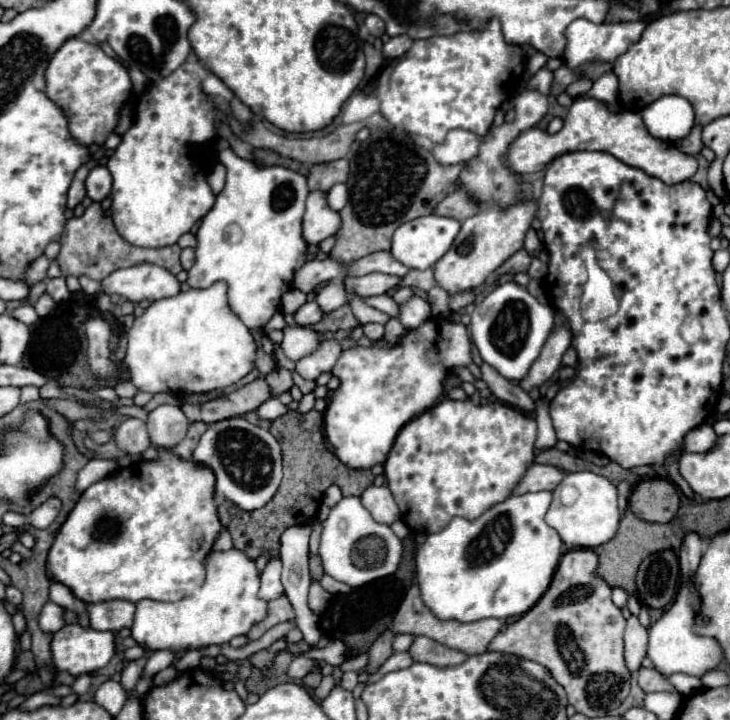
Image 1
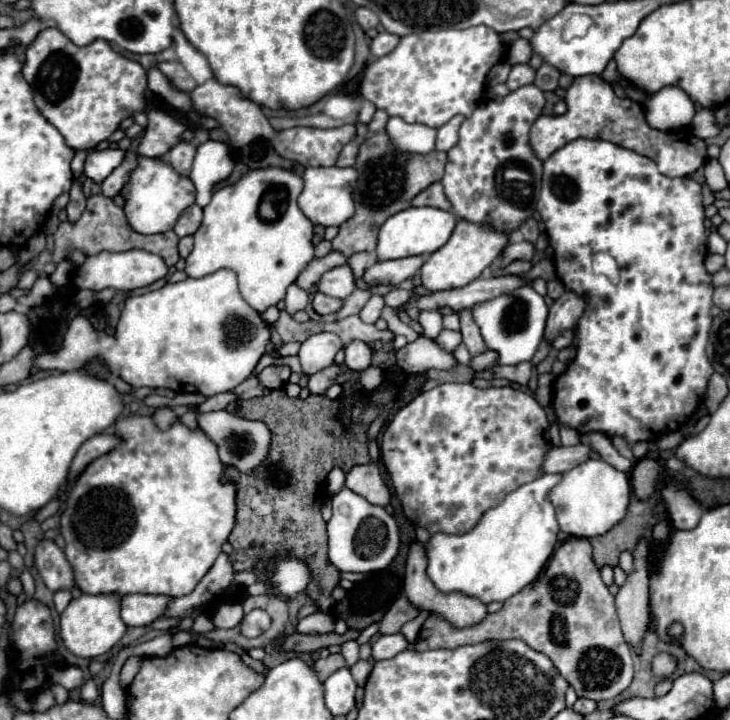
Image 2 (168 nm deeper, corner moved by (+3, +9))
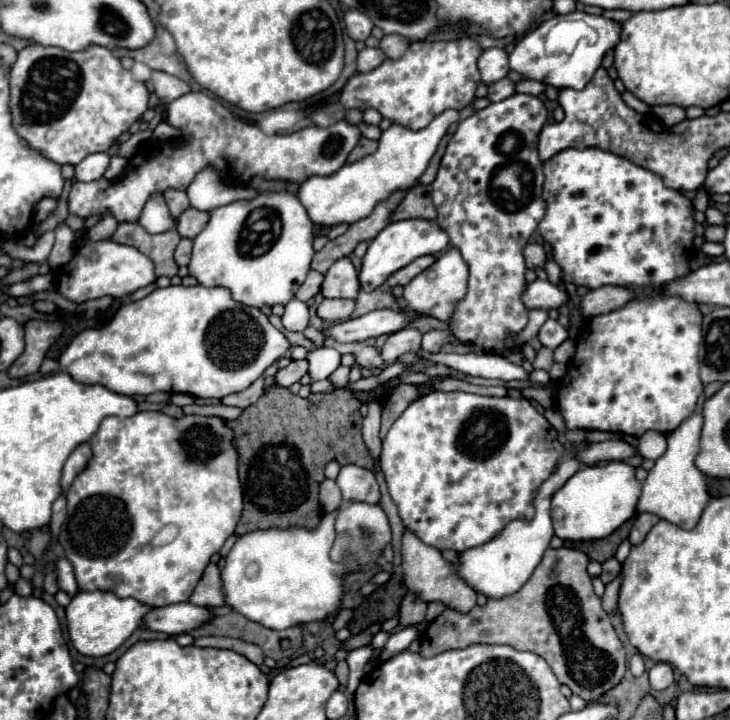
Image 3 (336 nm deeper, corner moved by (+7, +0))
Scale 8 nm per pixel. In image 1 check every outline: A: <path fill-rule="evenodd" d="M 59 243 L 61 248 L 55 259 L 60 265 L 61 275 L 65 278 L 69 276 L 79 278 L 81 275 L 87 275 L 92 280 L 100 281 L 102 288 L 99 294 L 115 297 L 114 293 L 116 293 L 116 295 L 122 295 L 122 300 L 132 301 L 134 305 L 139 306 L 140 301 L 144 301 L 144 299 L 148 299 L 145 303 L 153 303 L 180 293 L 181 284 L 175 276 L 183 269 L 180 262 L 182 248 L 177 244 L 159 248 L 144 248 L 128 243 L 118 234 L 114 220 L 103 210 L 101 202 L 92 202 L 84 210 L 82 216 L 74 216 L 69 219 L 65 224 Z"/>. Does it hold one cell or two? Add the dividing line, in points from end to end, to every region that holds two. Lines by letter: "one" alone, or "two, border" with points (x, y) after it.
A: two, border (174, 276), (166, 268), (144, 261), (127, 267), (116, 268), (100, 281)

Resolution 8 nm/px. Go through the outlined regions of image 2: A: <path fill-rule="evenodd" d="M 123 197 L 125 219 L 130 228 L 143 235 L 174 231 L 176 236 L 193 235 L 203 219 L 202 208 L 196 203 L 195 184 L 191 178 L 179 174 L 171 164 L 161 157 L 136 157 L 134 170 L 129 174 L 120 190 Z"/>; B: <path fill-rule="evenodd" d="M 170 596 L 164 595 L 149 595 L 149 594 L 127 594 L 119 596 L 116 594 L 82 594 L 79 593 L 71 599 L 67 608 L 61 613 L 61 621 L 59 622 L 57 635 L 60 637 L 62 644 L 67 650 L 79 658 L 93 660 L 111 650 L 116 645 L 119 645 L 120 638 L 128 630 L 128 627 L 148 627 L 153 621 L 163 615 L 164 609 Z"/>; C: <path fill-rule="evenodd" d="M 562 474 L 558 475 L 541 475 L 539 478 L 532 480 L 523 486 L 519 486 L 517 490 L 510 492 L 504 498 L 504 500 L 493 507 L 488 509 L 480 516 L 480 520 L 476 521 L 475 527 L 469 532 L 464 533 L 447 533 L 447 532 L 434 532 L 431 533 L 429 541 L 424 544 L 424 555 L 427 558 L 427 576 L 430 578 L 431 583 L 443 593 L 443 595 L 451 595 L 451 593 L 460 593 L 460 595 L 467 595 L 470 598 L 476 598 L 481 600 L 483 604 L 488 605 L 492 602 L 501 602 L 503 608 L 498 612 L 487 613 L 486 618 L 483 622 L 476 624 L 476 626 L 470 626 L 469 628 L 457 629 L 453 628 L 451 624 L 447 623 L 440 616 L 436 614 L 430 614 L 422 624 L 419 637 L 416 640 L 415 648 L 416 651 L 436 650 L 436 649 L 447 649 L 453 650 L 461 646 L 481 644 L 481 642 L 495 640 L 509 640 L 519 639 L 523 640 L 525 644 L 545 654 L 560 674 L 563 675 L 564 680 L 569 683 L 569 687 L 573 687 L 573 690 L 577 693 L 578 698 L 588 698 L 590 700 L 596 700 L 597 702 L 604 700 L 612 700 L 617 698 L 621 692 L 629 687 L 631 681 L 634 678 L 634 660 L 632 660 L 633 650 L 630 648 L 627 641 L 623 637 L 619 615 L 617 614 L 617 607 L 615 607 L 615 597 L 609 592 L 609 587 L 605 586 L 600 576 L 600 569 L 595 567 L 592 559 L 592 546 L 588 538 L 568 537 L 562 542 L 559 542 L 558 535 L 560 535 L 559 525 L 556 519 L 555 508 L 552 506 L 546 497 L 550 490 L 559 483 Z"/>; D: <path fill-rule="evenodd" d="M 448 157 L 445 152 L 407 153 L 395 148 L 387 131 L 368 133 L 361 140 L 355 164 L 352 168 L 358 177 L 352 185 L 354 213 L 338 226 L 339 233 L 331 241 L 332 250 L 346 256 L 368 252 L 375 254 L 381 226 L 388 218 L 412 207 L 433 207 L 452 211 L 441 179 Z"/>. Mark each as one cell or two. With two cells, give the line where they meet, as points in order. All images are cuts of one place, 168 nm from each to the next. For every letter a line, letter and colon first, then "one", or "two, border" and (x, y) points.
A: two, border (196, 203), (190, 205), (176, 219), (173, 227), (174, 230)
B: two, border (120, 597), (120, 619), (128, 626)
C: two, border (559, 542), (538, 576), (502, 603)
D: two, border (440, 181), (435, 181), (423, 189), (411, 201), (412, 206)

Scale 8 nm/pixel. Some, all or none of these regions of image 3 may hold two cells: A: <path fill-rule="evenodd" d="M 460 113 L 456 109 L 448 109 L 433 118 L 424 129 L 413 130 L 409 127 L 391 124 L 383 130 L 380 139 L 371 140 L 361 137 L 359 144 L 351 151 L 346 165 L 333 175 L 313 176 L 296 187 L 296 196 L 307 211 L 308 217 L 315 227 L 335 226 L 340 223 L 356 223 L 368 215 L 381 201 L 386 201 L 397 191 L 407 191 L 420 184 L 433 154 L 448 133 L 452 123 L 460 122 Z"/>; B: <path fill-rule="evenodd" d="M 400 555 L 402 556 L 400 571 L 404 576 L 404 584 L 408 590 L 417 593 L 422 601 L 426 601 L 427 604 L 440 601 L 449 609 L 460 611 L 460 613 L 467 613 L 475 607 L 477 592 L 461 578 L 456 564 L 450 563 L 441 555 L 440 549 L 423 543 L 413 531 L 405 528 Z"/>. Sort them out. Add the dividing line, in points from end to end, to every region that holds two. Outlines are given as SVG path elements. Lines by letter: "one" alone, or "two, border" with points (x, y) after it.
A: two, border (378, 140), (377, 147), (371, 154), (366, 154), (357, 160), (346, 163)
B: one

